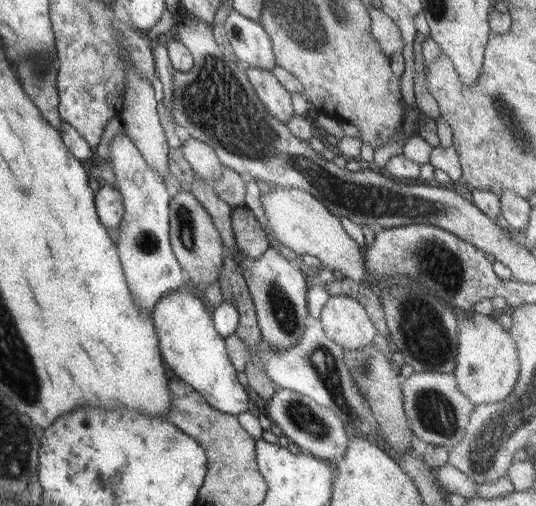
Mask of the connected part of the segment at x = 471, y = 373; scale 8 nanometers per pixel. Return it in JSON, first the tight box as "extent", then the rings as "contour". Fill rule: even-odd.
{"extent":[453,313,520,406],"contour":[[[471,313],[468,319],[464,320],[463,327],[459,327],[459,346],[456,359],[457,364],[453,374],[455,375],[458,387],[476,406],[501,402],[515,388],[516,380],[520,373],[516,344],[509,332],[504,330],[502,324],[496,321],[496,315],[484,316]]]}

